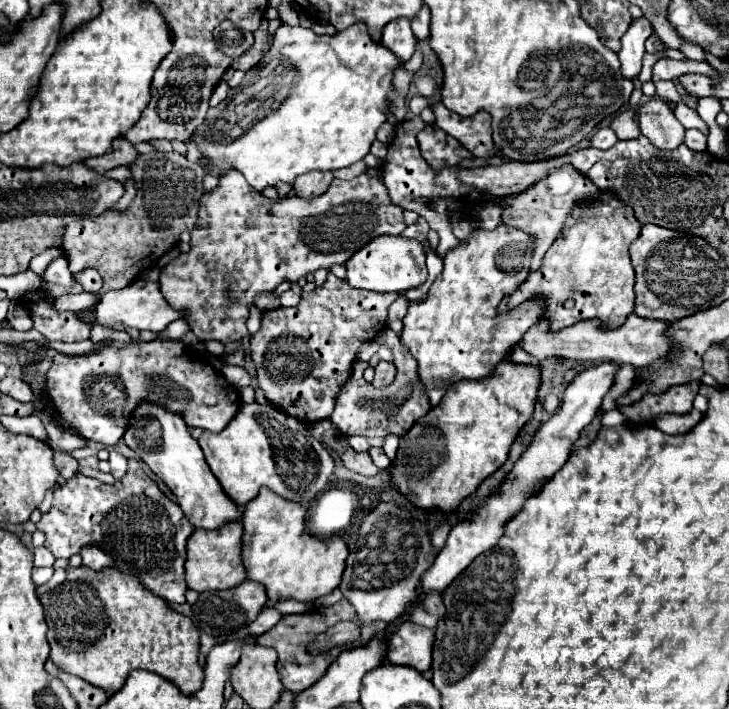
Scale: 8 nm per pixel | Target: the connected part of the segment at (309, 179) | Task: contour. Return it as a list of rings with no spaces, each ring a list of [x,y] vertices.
[[[308,172],[304,176],[296,178],[296,184],[292,184],[292,190],[296,196],[310,200],[320,196],[332,182],[332,172]]]

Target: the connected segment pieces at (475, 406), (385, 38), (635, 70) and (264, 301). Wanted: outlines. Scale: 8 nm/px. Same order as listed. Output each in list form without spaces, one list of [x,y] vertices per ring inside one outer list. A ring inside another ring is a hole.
[[[502,360],[484,380],[452,384],[442,402],[422,416],[402,438],[408,442],[390,462],[390,484],[416,508],[456,512],[464,498],[498,470],[520,428],[532,418],[540,370],[536,366]]]
[[[400,18],[400,20],[388,22],[382,32],[382,44],[390,48],[400,60],[404,62],[410,60],[410,56],[414,54],[414,46],[416,46],[416,38],[410,30],[410,20]]]
[[[646,18],[634,20],[628,28],[628,32],[622,36],[622,48],[618,52],[620,60],[620,74],[628,80],[636,78],[642,68],[642,56],[644,56],[644,42],[652,34],[652,26]]]
[[[266,292],[266,294],[256,296],[256,298],[254,298],[254,304],[256,304],[256,306],[262,310],[262,312],[266,312],[266,310],[278,308],[278,306],[280,306],[280,300],[278,300],[278,296],[276,296],[276,294]]]

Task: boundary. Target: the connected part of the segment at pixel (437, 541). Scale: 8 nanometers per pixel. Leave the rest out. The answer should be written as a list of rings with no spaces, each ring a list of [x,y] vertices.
[[[442,524],[439,526],[432,534],[432,546],[434,546],[434,550],[438,552],[438,550],[442,550],[444,548],[444,544],[446,544],[446,536],[448,536],[451,527],[449,524]]]

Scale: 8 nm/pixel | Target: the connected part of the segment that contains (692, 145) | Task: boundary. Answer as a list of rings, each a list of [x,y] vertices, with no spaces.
[[[686,130],[686,142],[684,144],[690,150],[704,152],[706,150],[706,134],[702,134],[700,130]]]

